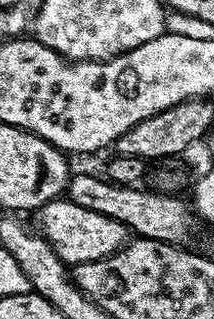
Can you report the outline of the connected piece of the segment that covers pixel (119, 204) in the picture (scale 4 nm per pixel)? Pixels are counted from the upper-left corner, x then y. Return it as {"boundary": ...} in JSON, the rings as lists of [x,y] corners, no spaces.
{"boundary":[[[75,171],[66,184],[65,195],[72,202],[76,202],[76,206],[84,206],[84,210],[96,210],[96,214],[116,218],[116,222],[123,224],[135,237],[179,246],[191,243],[189,240],[194,236],[196,216],[191,205],[187,201],[185,204],[182,196],[151,192],[146,186],[129,188],[99,176],[89,176],[86,172]]]}

